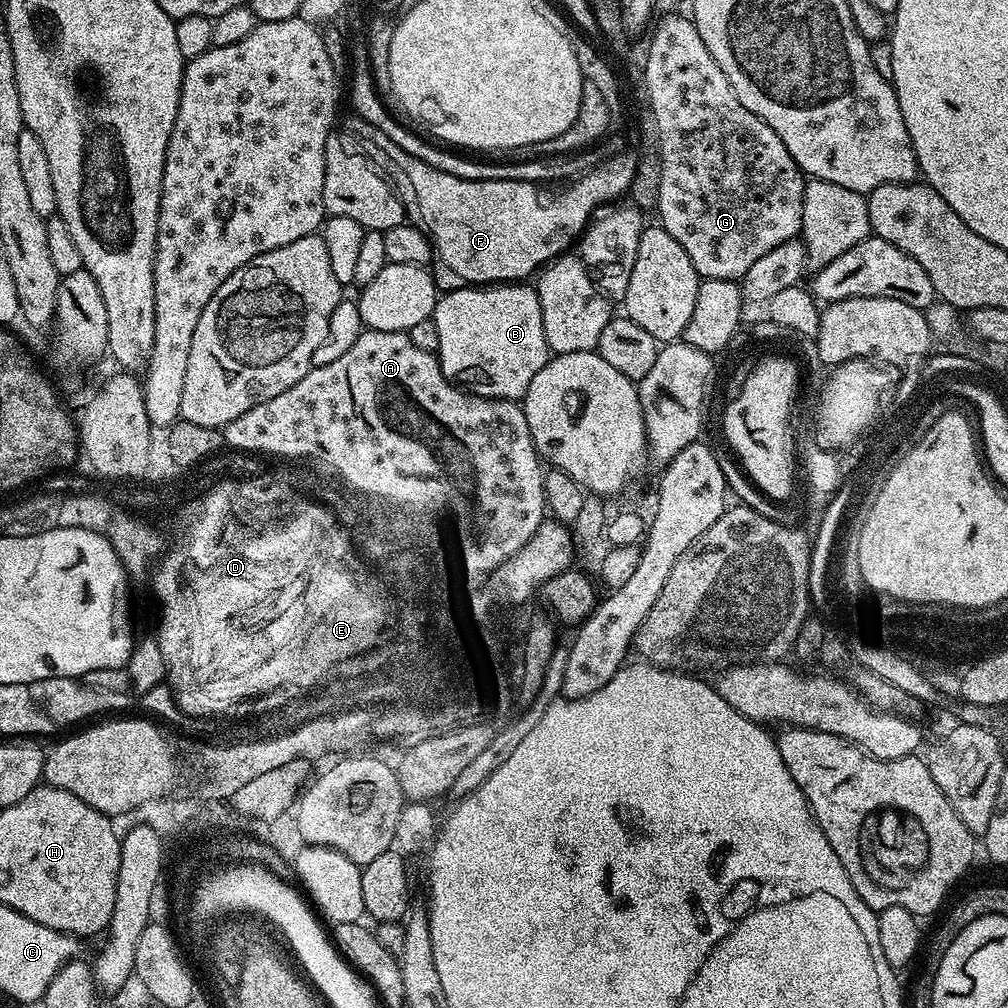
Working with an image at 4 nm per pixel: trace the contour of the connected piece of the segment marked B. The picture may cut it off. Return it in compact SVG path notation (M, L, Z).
M500 282L495 286L460 286L457 292L448 292L439 297L436 301L436 311L434 319L438 328L438 350L436 355L440 361L440 369L447 380L453 384L472 392L475 396L489 396L499 400L523 401L526 390L530 390L530 382L534 382L534 374L546 366L550 358L548 343L546 342L546 330L542 326L542 306L538 302L538 294L535 287L528 282Z

